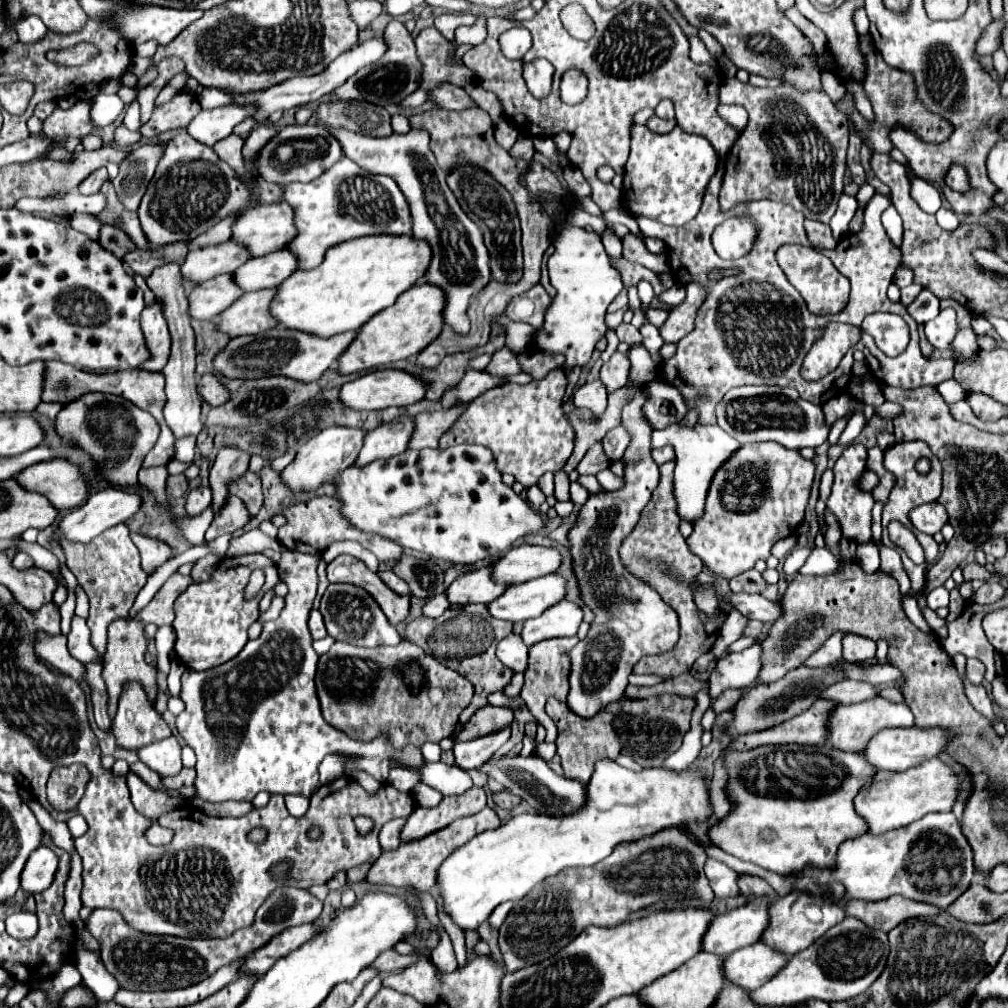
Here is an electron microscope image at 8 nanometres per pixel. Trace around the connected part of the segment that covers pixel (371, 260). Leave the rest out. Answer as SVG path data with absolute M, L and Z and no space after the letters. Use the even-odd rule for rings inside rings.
M359 237L359 241L347 241L327 251L323 265L307 271L295 271L283 285L277 287L277 297L271 303L271 315L289 329L315 333L319 337L331 337L337 333L353 331L365 325L373 315L391 307L397 297L413 287L427 271L431 263L431 245L423 239L407 237Z

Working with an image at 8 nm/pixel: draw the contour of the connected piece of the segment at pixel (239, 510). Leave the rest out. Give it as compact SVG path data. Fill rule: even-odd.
M229 495L225 509L219 509L219 513L215 513L215 519L205 533L205 539L213 541L215 537L219 537L227 531L237 531L237 529L245 527L247 521L249 521L249 513L247 513L247 507L243 505L243 501L235 495Z

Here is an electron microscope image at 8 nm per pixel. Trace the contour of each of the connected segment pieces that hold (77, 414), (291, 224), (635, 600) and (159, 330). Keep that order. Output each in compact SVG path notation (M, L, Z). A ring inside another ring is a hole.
M85 393L83 397L67 403L57 415L57 431L65 439L75 441L95 459L99 477L121 487L137 483L141 463L159 437L159 425L147 411L123 397L107 393Z
M287 201L251 207L233 225L233 239L243 243L253 257L287 247L295 233L295 211Z
M629 379L629 387L633 387L633 399L623 407L621 411L621 425L629 431L631 435L631 443L623 453L623 461L625 461L625 485L619 491L613 493L599 493L599 495L591 495L587 499L587 503L583 505L577 525L571 529L569 533L569 543L571 543L571 555L573 555L573 563L575 563L575 573L579 577L579 587L583 593L583 599L587 603L587 607L591 607L591 611L595 613L595 621L591 623L589 635L579 641L575 645L575 649L571 651L571 691L567 697L567 707L579 715L579 717L595 717L595 713L599 713L599 709L603 709L605 705L623 699L623 691L627 687L627 675L631 673L633 665L643 657L643 655L651 655L651 653L665 653L671 651L679 639L679 621L677 621L677 613L663 603L663 599L643 581L637 581L633 575L629 575L623 565L619 563L619 547L623 543L623 539L631 533L631 529L635 527L635 523L639 521L639 515L643 511L643 507L647 505L647 501L651 499L653 489L659 483L659 467L657 463L651 459L651 423L645 419L643 413L643 405L647 403L647 387L645 383L633 381Z
M155 299L153 305L147 305L141 313L141 327L147 339L147 345L151 349L151 361L143 365L147 371L161 371L167 363L169 357L169 347L171 347L171 335L167 329L167 321L161 311L159 299Z

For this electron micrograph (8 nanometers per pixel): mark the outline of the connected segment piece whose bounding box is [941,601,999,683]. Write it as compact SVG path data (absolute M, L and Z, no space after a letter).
M967 601L965 611L959 619L955 619L949 625L949 635L941 639L943 649L947 649L947 655L961 653L965 657L975 657L985 663L987 673L985 679L991 683L995 679L995 659L993 659L993 645L987 641L981 619L985 613L999 609L999 601L995 605L979 605L973 601Z

